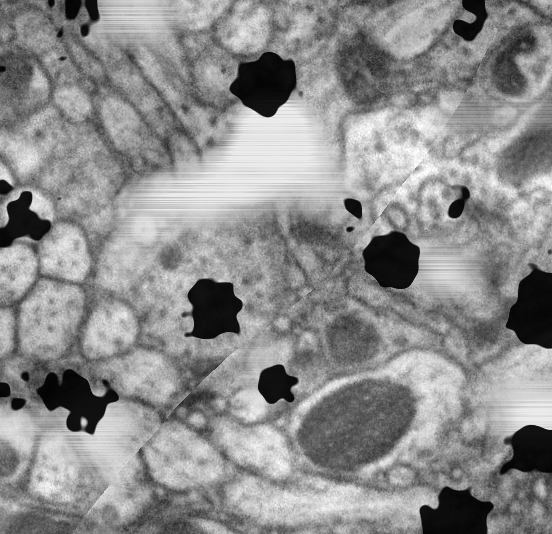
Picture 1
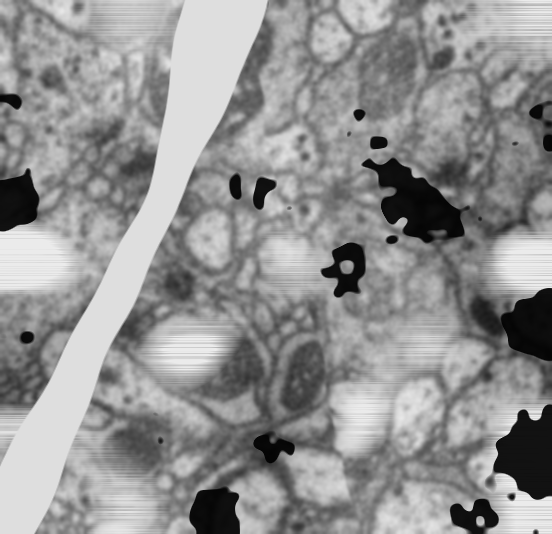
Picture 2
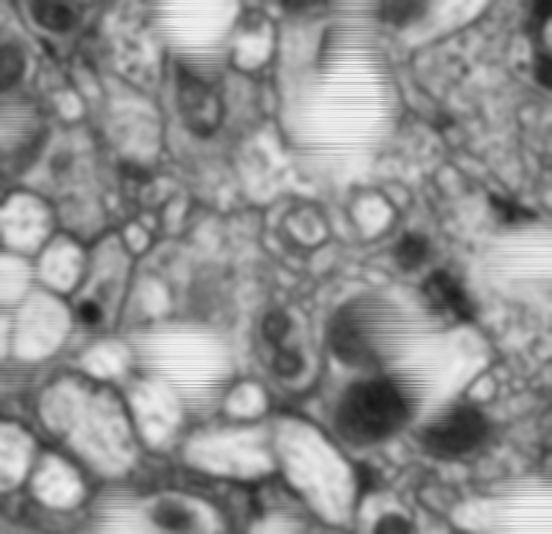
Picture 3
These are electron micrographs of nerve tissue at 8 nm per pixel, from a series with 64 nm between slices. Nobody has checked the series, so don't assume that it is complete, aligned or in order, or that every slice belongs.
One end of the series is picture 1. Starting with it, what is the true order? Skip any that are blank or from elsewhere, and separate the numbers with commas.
1, 3, 2

